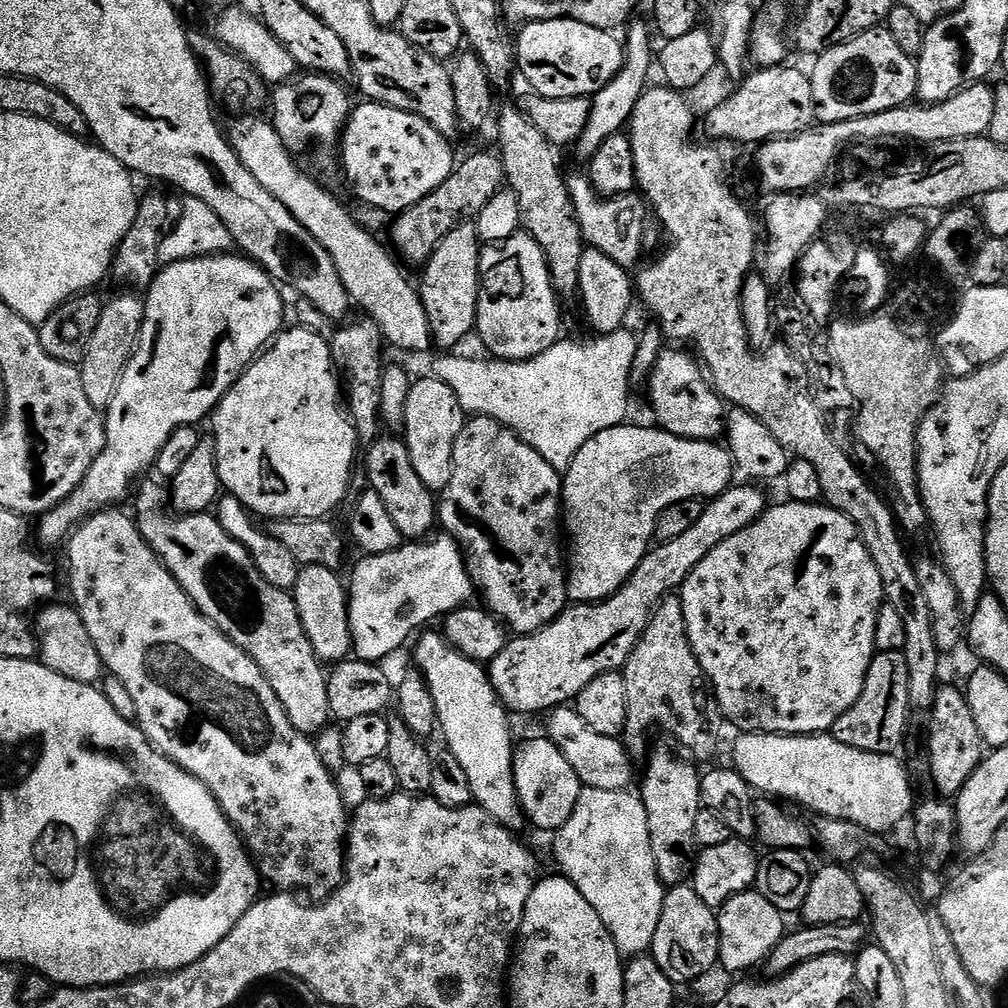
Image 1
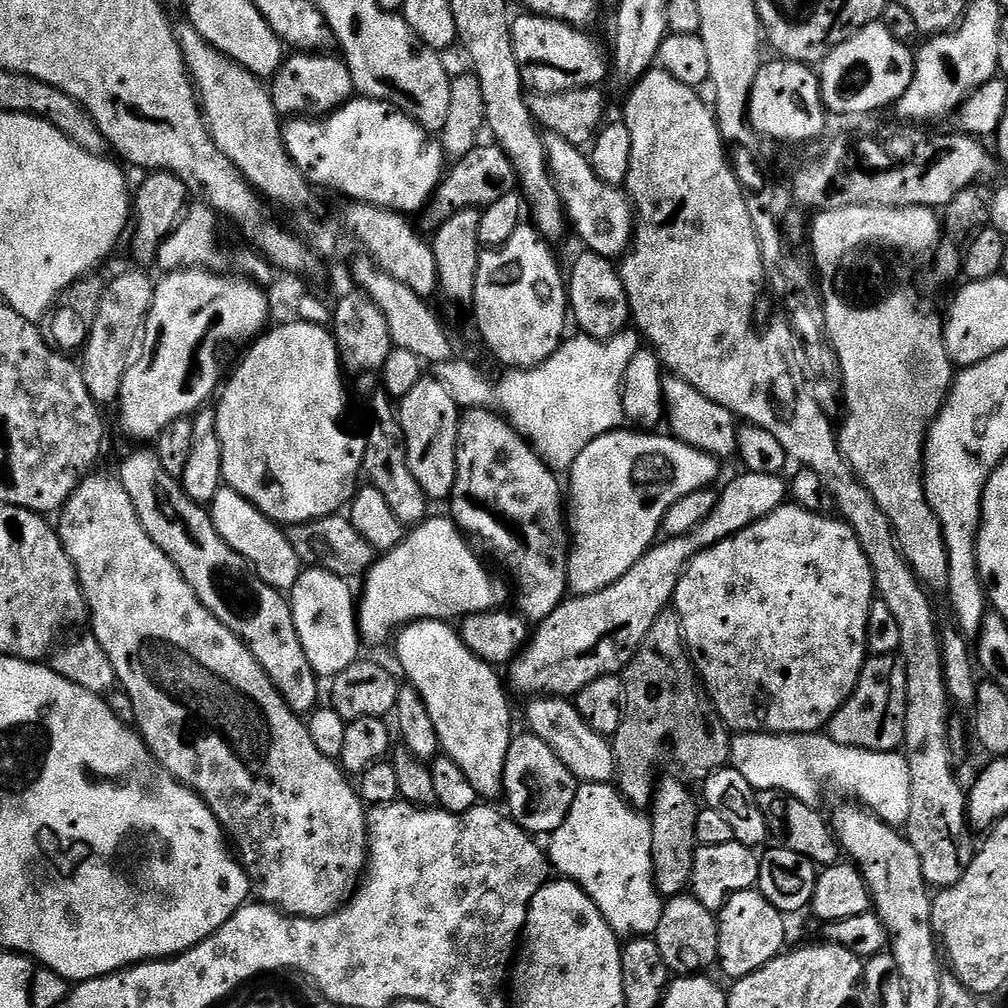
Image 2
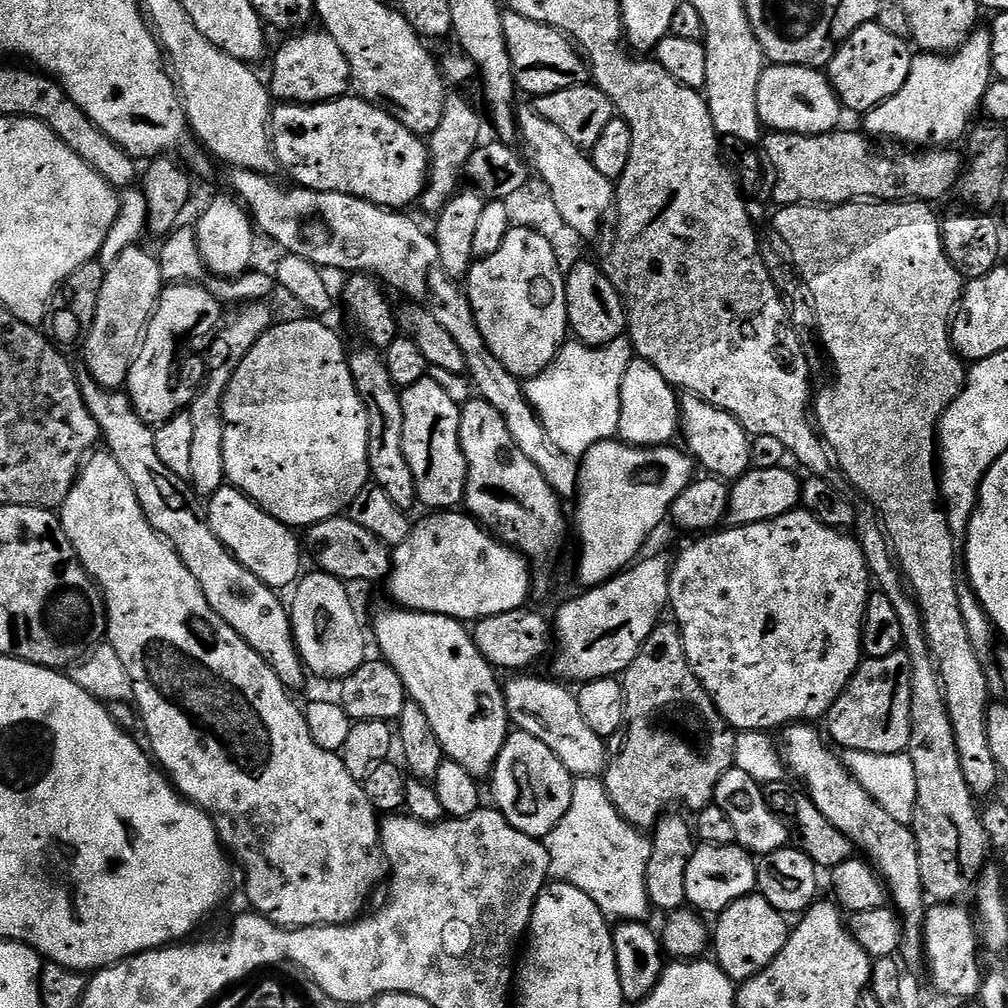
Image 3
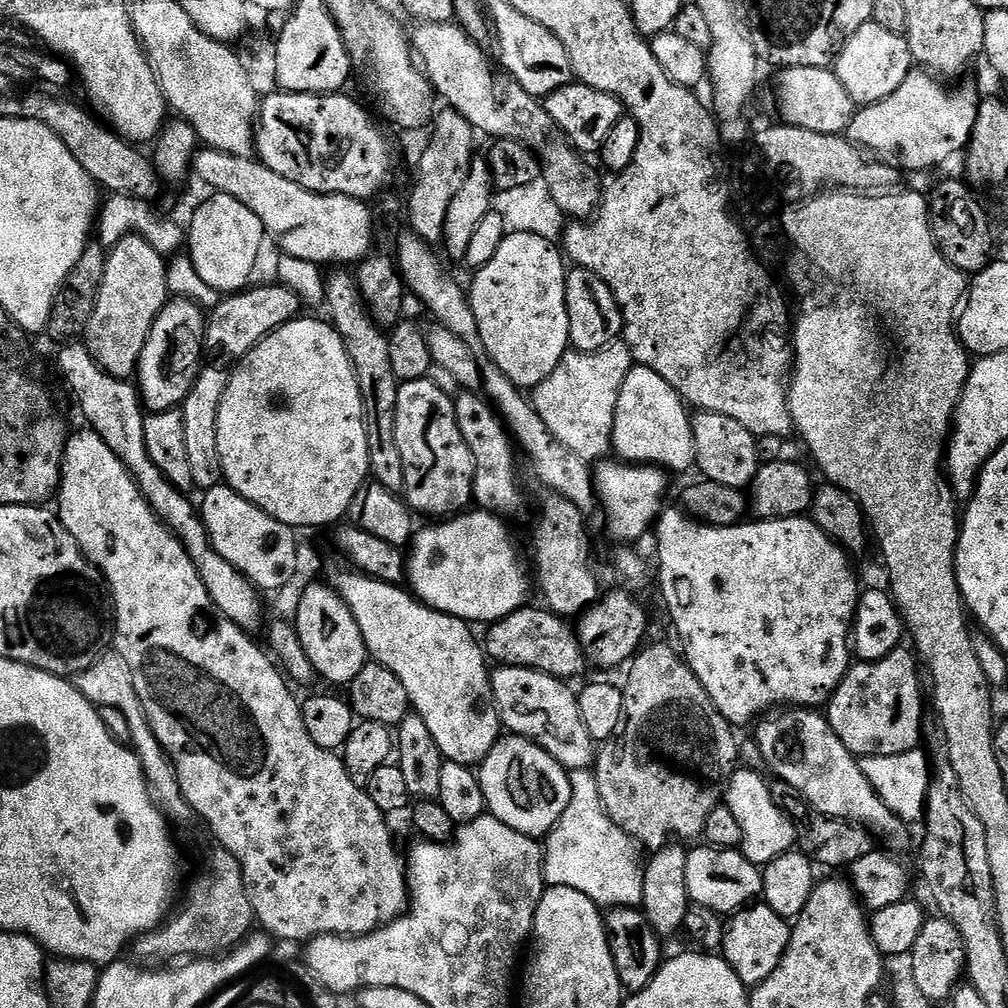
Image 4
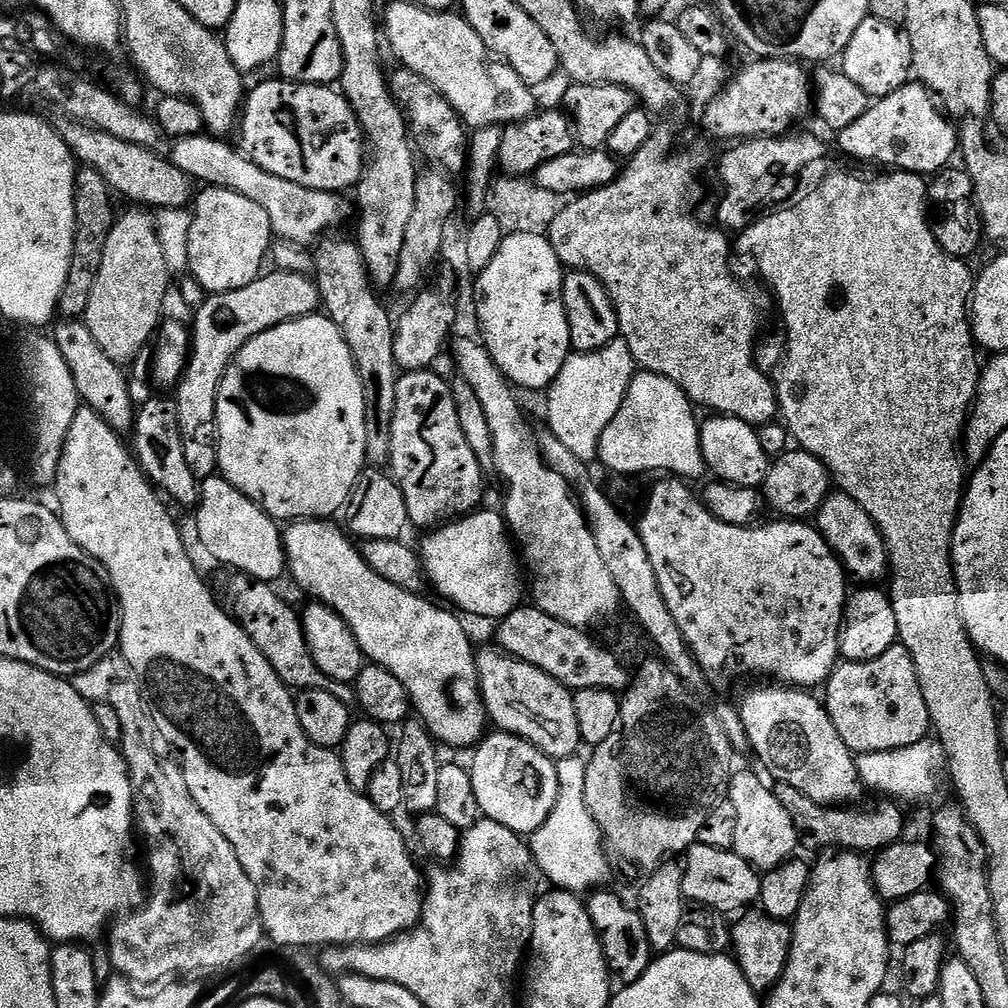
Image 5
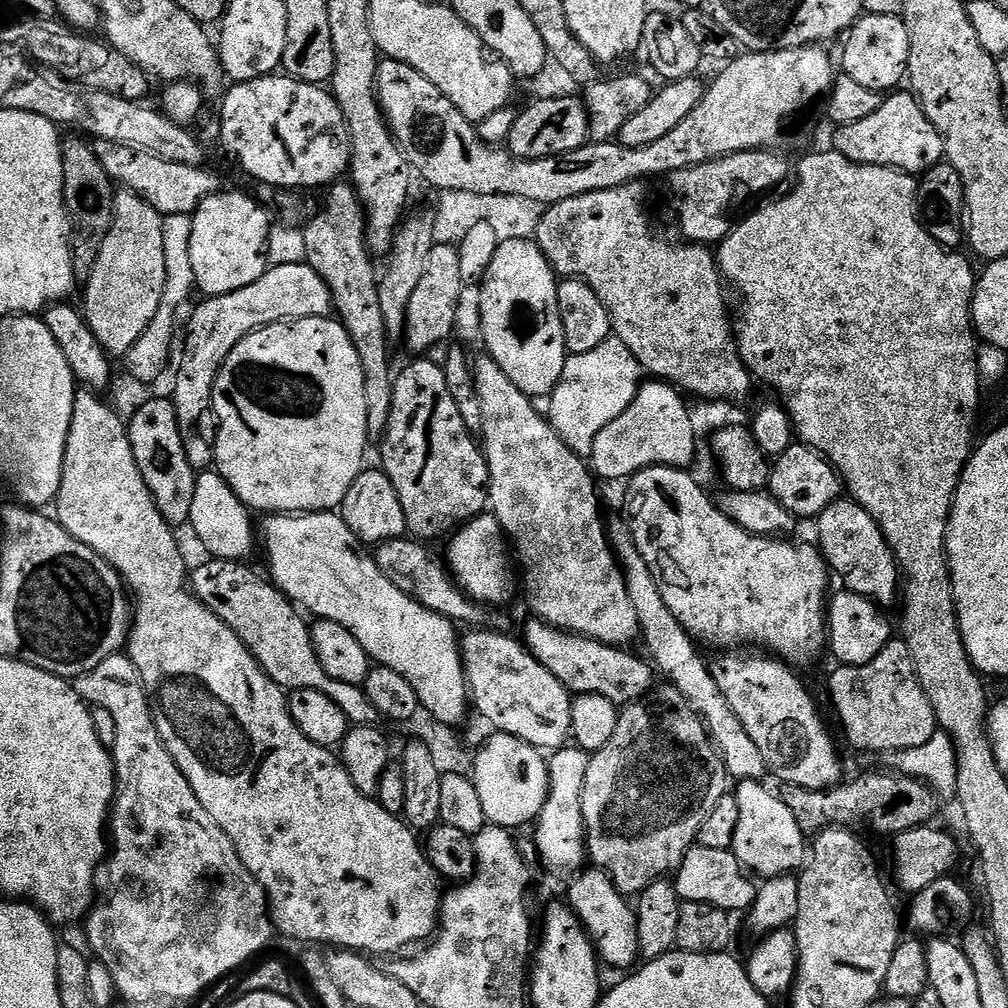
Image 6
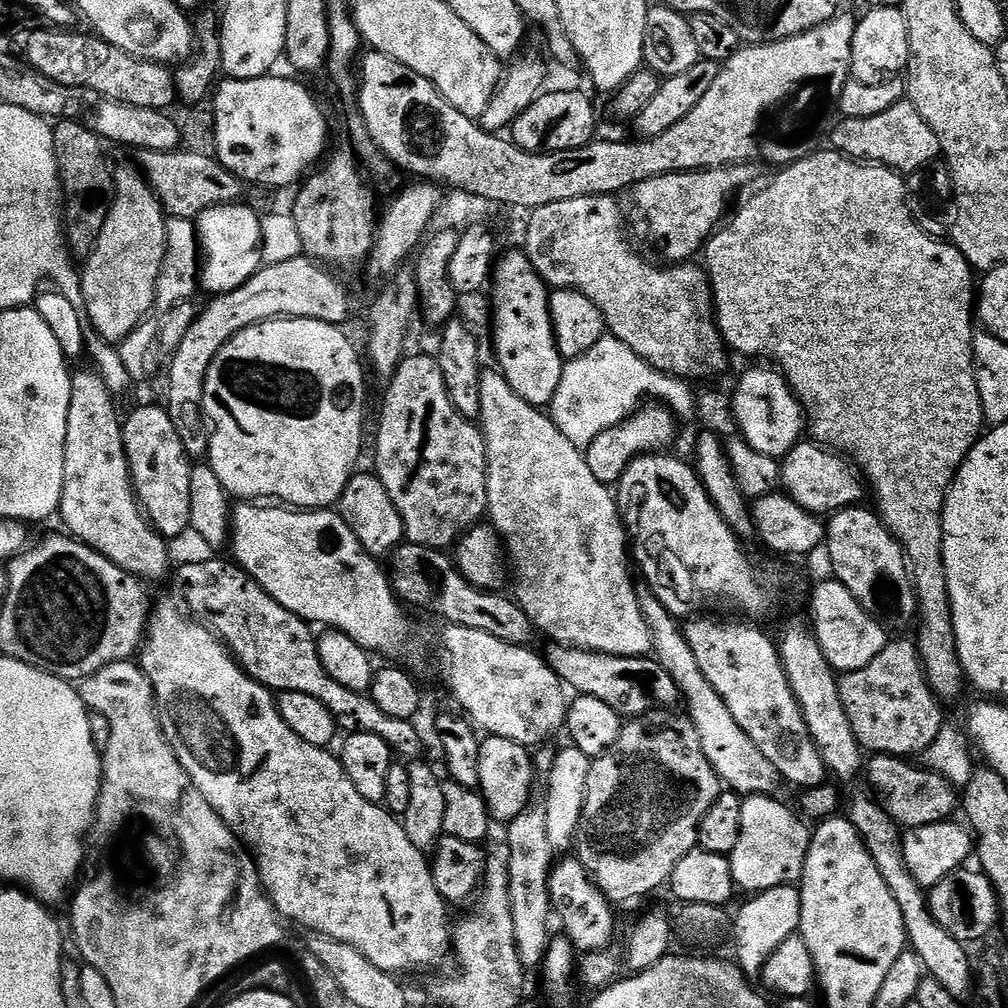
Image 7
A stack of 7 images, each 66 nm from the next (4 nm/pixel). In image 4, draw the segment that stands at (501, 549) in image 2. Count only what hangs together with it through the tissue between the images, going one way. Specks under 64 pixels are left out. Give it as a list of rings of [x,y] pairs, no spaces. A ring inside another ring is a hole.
[[[461,391],[454,403],[458,430],[462,430],[462,438],[466,446],[470,446],[470,454],[474,458],[473,501],[481,509],[491,510],[496,514],[518,511],[524,504],[524,496],[520,493],[520,480],[516,477],[515,466],[512,465],[513,445],[501,417],[483,395],[474,392]]]

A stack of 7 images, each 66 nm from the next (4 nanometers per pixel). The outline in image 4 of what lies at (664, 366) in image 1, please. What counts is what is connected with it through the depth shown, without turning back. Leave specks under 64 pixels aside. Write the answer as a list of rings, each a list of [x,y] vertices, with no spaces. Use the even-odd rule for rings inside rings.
[[[697,411],[691,417],[691,422],[696,452],[695,467],[700,470],[699,475],[705,480],[722,482],[722,486],[747,489],[762,463],[756,449],[757,437],[746,430],[746,426],[734,422],[734,418],[726,418],[722,414]]]

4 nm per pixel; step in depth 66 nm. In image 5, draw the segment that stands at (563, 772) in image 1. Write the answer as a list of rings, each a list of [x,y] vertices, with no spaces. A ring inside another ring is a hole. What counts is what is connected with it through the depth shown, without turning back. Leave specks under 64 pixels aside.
[[[499,730],[485,735],[474,748],[474,764],[471,768],[474,794],[478,797],[478,806],[487,819],[498,822],[510,830],[521,834],[537,832],[550,818],[550,810],[554,810],[554,802],[558,802],[558,774],[552,757],[539,752],[533,744],[523,740],[521,736],[512,736]]]

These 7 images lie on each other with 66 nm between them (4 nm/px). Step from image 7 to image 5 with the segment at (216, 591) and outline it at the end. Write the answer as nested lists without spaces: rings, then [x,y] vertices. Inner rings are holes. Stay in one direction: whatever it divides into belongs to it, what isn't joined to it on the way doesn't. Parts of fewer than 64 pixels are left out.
[[[243,574],[233,575],[233,580],[229,582],[228,589],[225,590],[223,599],[228,599],[229,609],[237,608],[240,613],[235,613],[234,619],[237,624],[241,624],[244,633],[262,650],[262,654],[274,666],[278,678],[282,683],[288,685],[292,690],[303,690],[313,688],[314,690],[326,690],[326,694],[338,698],[338,702],[349,706],[356,704],[356,689],[351,683],[344,683],[332,680],[322,672],[315,664],[312,652],[308,648],[307,639],[304,637],[304,626],[302,616],[290,605],[284,604],[284,600],[275,592],[271,583],[254,580],[250,576]]]

